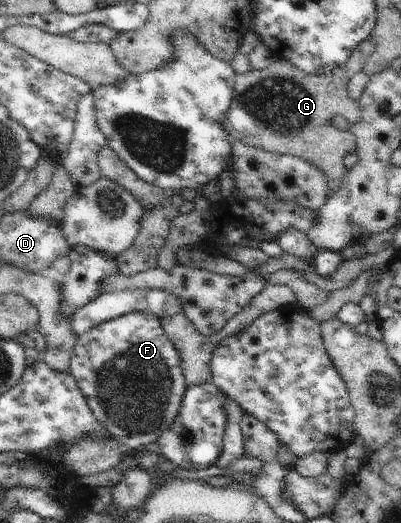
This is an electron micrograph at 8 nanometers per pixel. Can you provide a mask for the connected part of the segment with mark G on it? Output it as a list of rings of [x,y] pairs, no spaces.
[[[372,36],[364,39],[352,52],[348,61],[330,75],[304,73],[302,69],[298,69],[287,59],[276,59],[270,67],[263,70],[250,70],[244,74],[238,74],[235,79],[232,103],[230,103],[228,111],[226,111],[226,121],[223,123],[229,137],[232,141],[238,140],[244,145],[259,150],[282,155],[294,155],[294,157],[314,163],[316,167],[320,167],[324,171],[330,185],[330,195],[332,195],[342,185],[342,179],[348,173],[348,168],[344,165],[344,155],[356,151],[356,135],[348,130],[334,127],[331,119],[339,114],[348,120],[351,125],[360,121],[359,104],[350,97],[347,88],[348,82],[353,78],[353,75],[360,72],[366,65],[366,61],[374,53],[375,47]]]

